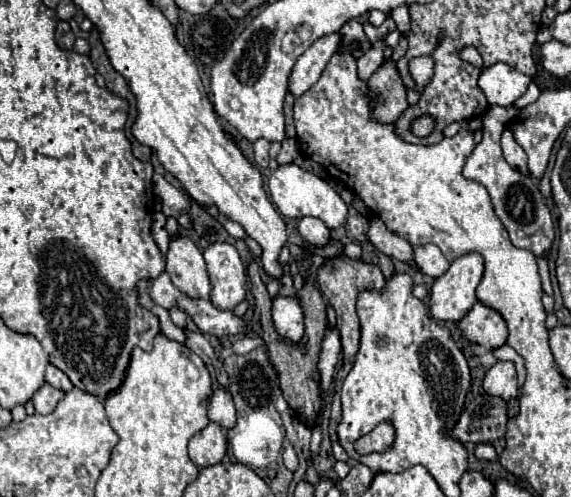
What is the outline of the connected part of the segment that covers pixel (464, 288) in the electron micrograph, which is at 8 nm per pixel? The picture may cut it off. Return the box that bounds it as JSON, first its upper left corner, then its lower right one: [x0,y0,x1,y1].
[430,252,484,322]

